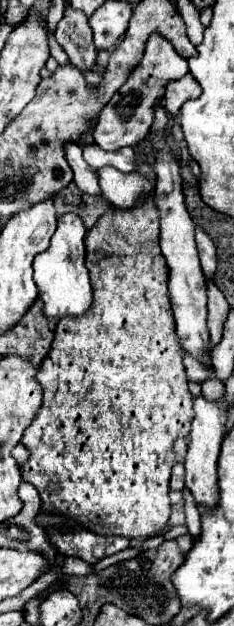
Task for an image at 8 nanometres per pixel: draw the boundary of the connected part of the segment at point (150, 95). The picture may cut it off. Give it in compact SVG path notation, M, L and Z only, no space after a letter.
M155 34L155 38L147 42L143 62L135 68L131 78L127 78L127 82L119 88L119 92L109 100L109 104L99 114L99 122L93 128L93 140L103 150L109 150L109 152L119 150L123 146L139 144L151 130L151 124L155 118L155 106L161 104L165 96L165 86L171 80L183 78L187 72L189 72L187 60L179 58L179 54L175 54L175 50L171 50L171 46L167 46L167 42L163 42L163 38Z

